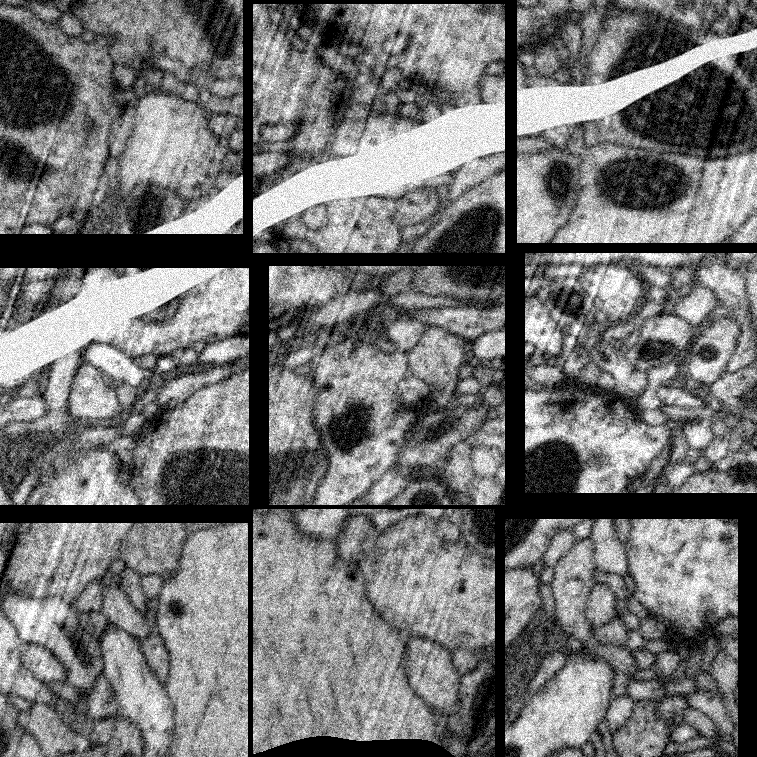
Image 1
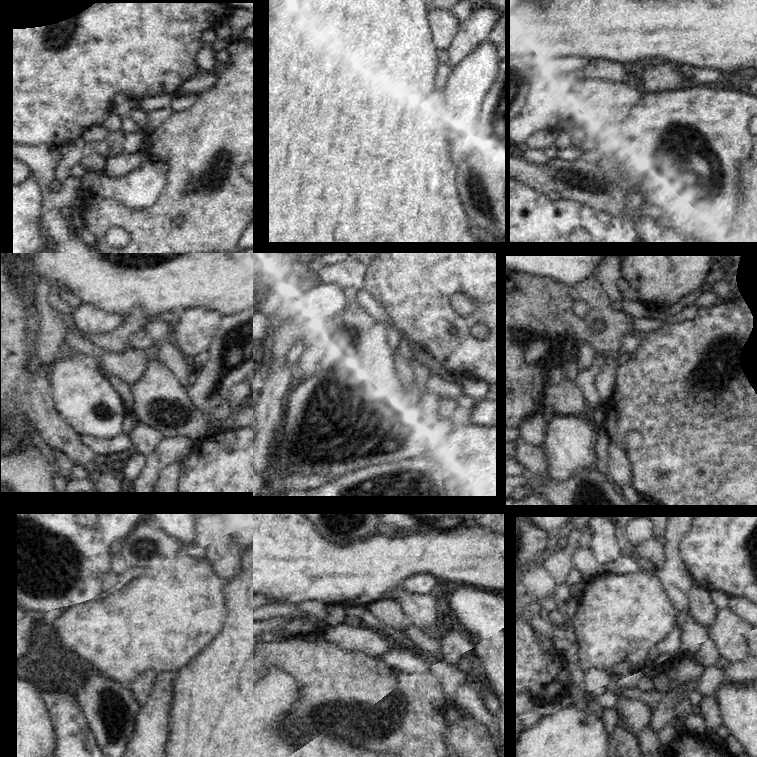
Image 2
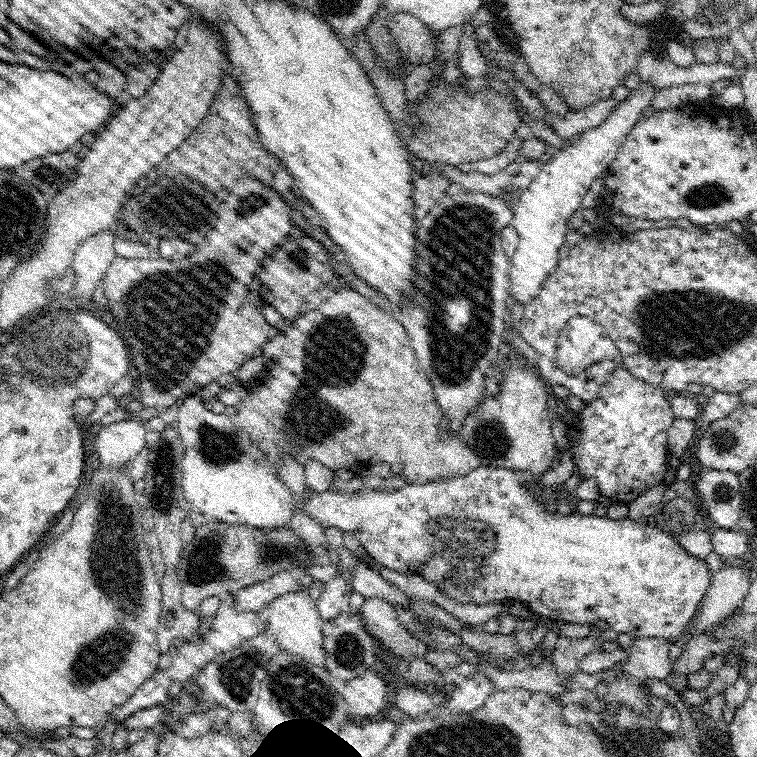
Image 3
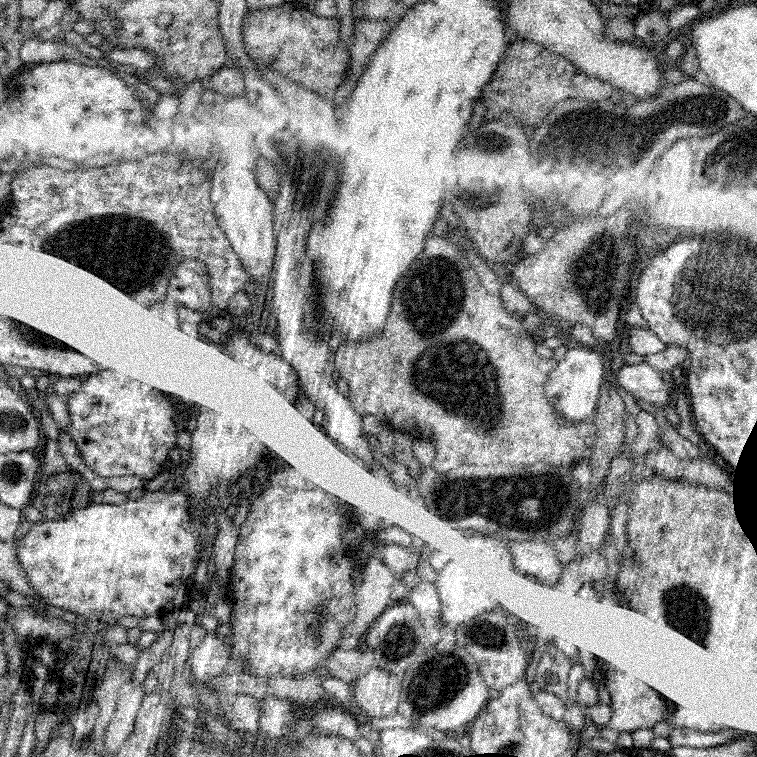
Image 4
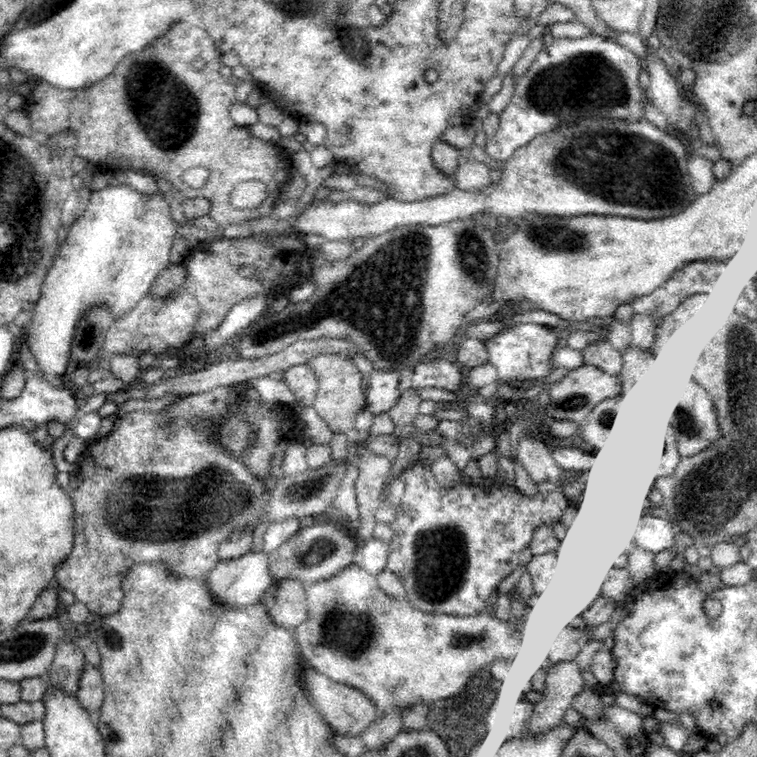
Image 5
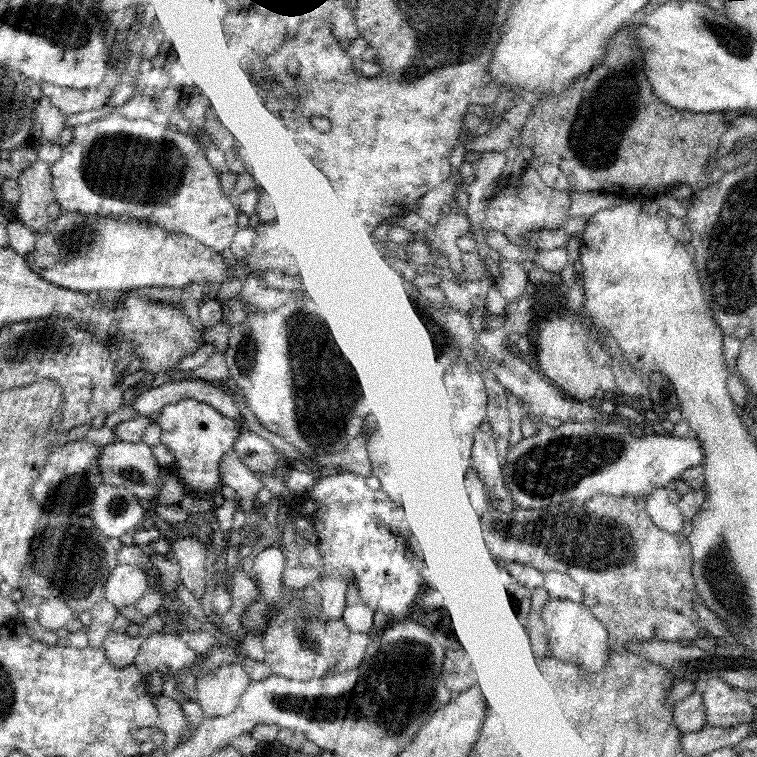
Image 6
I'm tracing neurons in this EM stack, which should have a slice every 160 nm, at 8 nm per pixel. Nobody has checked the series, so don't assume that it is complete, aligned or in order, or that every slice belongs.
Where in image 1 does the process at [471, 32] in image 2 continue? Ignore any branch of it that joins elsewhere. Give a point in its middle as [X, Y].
[115, 607]

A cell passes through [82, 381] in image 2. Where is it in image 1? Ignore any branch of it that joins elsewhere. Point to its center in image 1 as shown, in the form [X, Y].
[707, 359]

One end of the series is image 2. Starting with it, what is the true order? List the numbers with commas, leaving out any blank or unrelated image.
2, 1, 5, 6, 3, 4

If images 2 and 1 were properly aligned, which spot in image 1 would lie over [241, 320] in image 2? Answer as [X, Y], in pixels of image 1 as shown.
[560, 271]

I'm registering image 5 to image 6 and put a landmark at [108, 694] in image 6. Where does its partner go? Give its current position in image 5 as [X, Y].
[675, 647]

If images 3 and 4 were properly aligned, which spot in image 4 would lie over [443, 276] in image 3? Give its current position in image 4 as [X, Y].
[332, 209]

